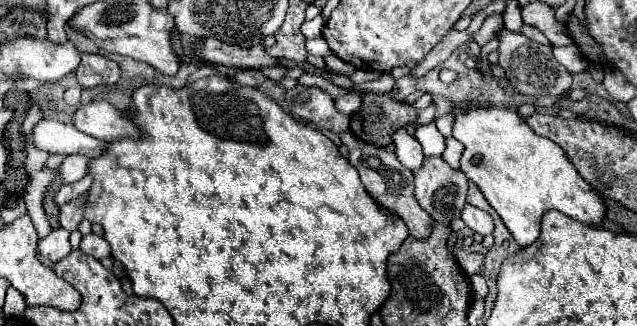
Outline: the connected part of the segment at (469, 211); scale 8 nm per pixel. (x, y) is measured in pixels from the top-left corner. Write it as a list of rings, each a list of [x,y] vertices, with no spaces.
[[[466,202],[466,206],[464,206],[460,218],[464,220],[464,224],[466,224],[468,228],[472,228],[474,232],[478,232],[478,234],[482,234],[482,236],[492,234],[492,230],[494,230],[492,216],[490,216],[488,212],[484,212],[484,210],[468,204],[468,202]]]

